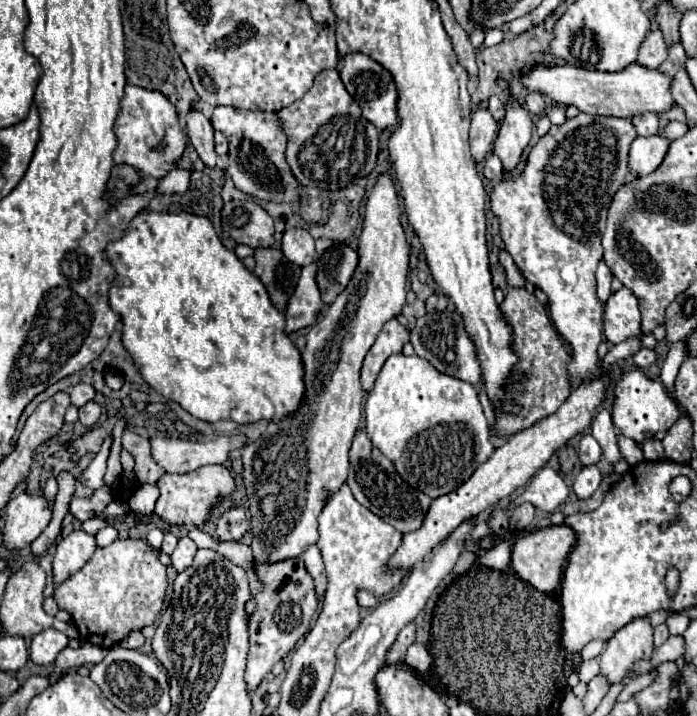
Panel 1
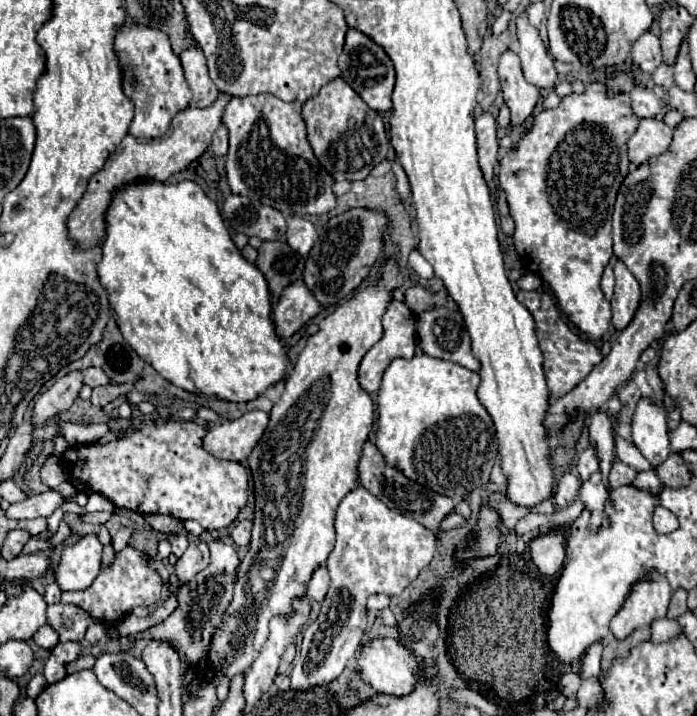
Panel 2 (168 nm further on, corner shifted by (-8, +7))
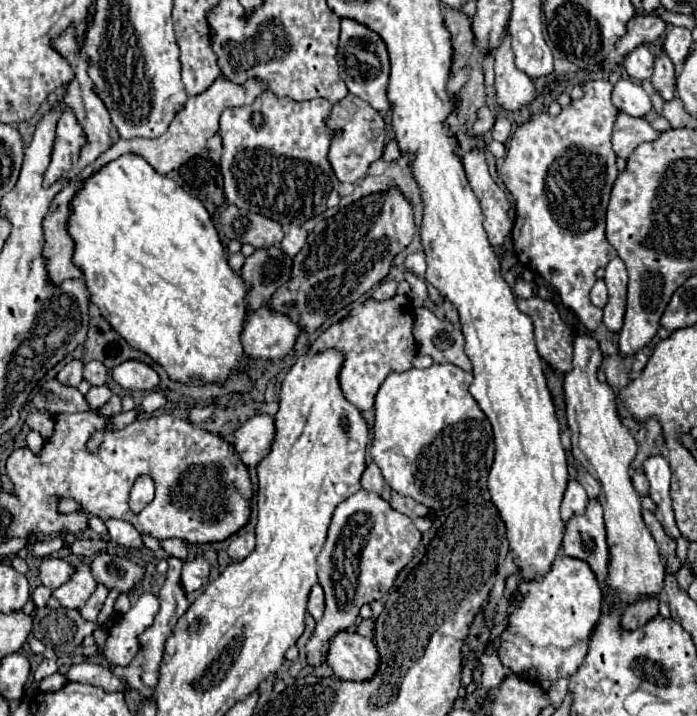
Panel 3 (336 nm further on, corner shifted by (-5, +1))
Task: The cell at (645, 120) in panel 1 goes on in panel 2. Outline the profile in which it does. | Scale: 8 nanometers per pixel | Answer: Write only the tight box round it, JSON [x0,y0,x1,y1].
[630,86,662,118]

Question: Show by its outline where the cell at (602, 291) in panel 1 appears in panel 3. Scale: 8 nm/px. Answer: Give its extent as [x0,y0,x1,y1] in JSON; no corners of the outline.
[591,280,607,308]

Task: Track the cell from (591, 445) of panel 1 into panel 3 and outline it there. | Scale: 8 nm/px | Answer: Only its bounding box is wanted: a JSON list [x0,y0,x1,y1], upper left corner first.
[579,472,599,498]

